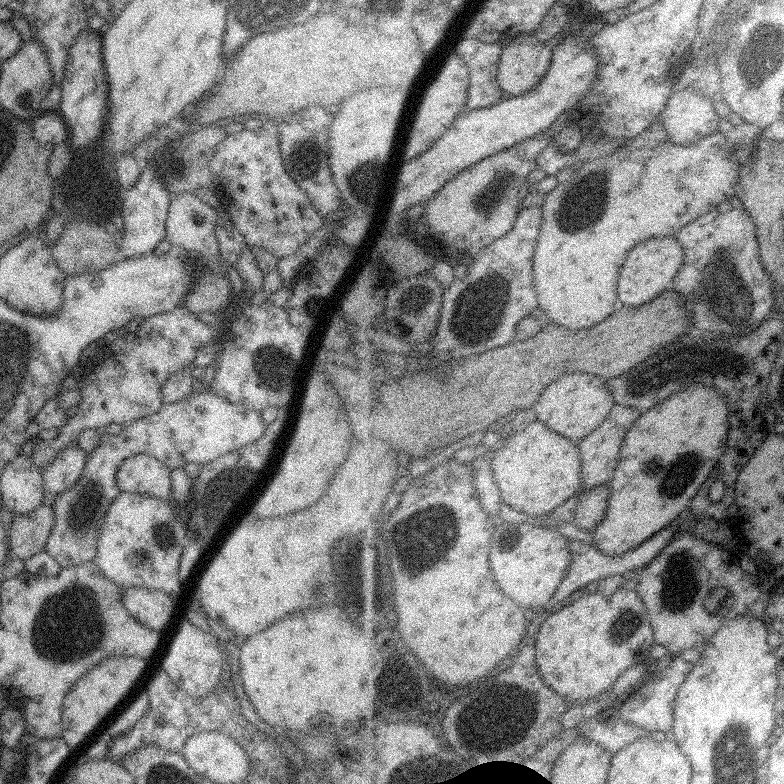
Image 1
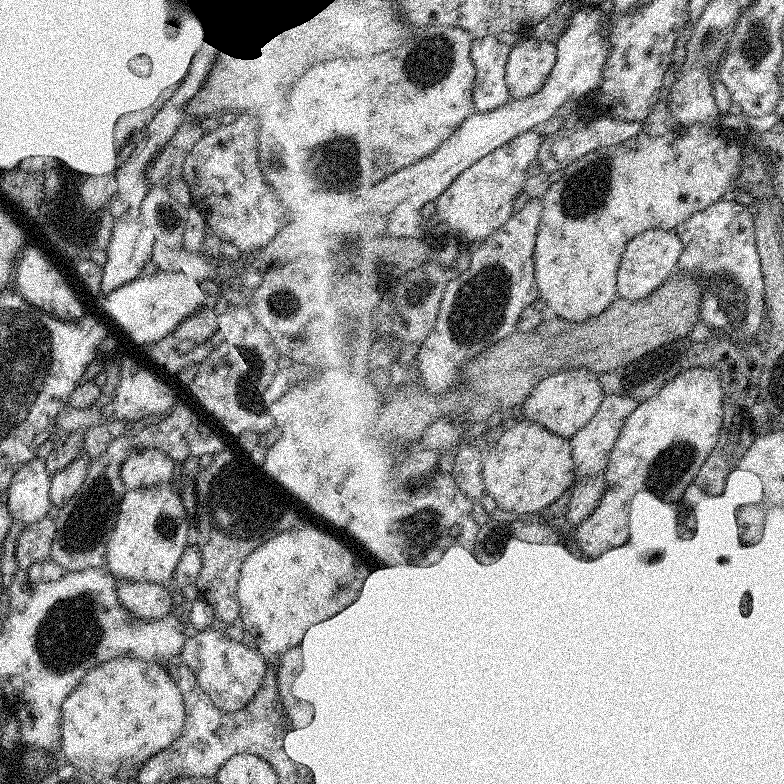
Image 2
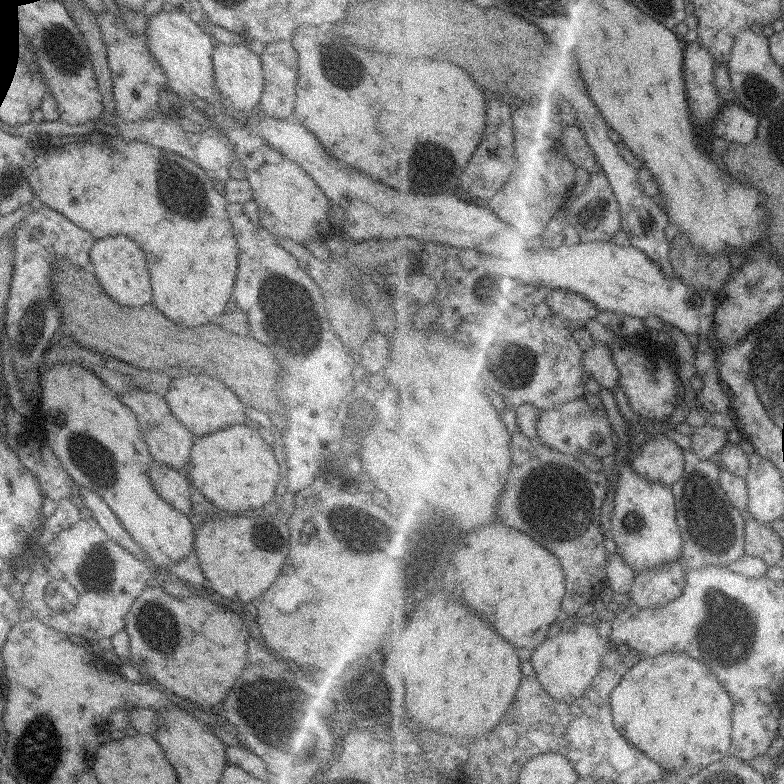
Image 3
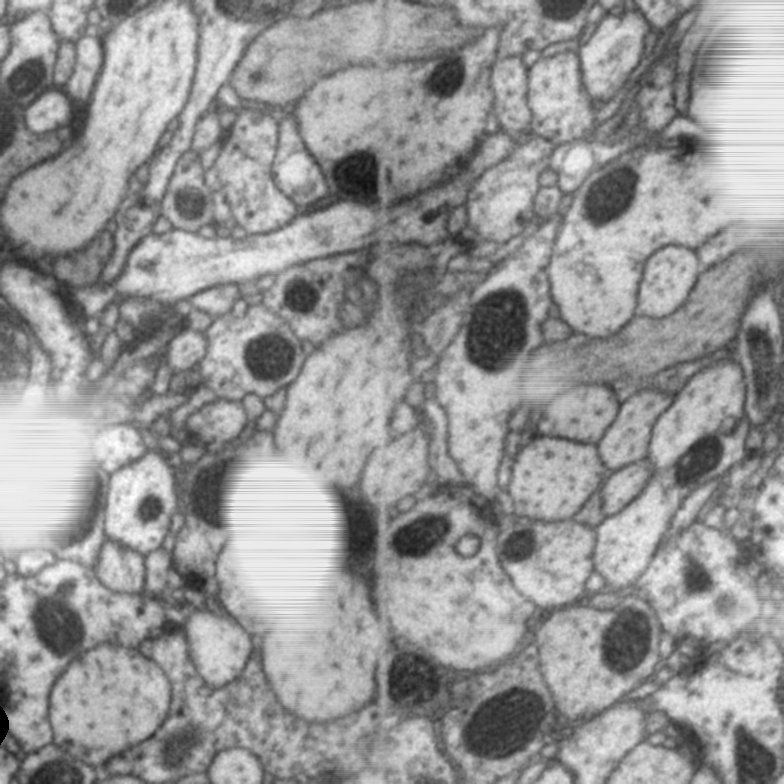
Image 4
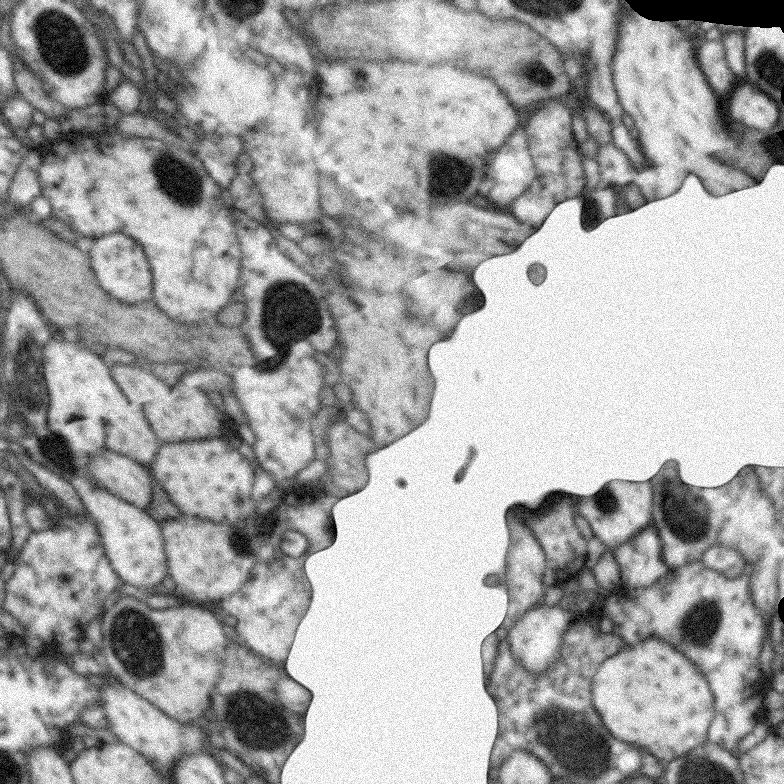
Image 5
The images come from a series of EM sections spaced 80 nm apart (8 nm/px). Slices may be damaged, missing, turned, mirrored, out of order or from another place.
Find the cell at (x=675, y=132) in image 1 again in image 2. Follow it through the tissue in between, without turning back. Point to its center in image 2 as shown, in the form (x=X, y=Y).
(x=693, y=99)

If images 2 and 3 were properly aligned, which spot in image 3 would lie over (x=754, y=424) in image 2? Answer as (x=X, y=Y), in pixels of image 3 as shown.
(x=14, y=426)

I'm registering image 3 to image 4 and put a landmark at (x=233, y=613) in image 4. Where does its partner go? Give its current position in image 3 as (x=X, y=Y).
(x=547, y=621)

